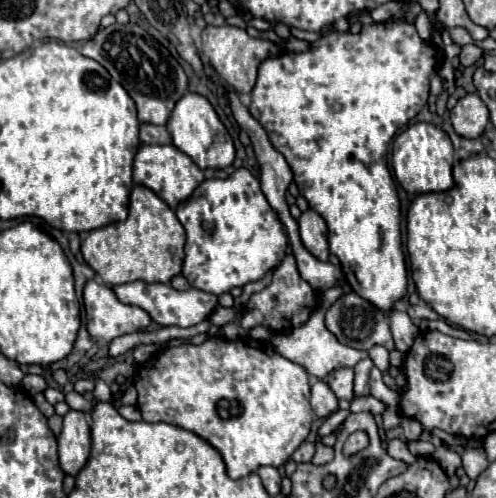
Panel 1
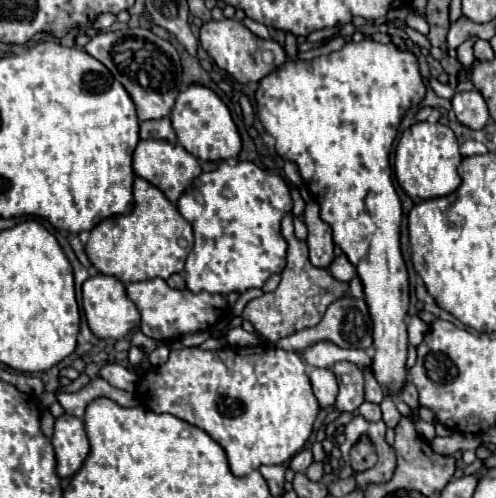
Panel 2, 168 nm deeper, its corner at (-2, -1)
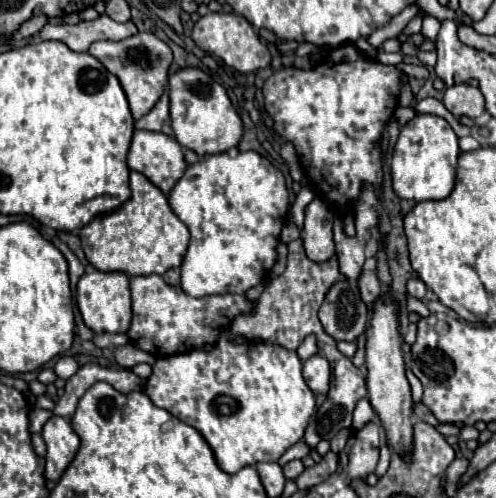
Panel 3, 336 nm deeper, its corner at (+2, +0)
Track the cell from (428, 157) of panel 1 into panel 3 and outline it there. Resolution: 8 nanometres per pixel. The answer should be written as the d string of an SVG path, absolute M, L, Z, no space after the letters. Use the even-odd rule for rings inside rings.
M417 114L399 134L391 158L393 190L403 200L443 200L455 186L455 168L459 158L457 136L451 126L435 114Z

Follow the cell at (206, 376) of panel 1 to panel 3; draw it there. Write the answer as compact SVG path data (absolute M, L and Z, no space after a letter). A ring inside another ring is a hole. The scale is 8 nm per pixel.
M223 330L224 338L219 341L219 344L209 352L209 350L191 350L187 354L173 354L173 356L167 356L167 358L159 358L155 364L153 364L153 374L151 378L147 378L145 382L145 394L151 398L151 402L167 412L171 412L173 416L177 416L181 422L193 426L203 438L205 442L209 444L209 448L213 450L213 456L219 464L219 468L223 472L229 472L229 474L235 474L239 468L243 466L255 466L259 462L277 462L293 444L297 444L299 440L303 440L303 432L307 428L307 422L311 418L311 414L315 412L315 394L311 392L311 388L305 384L303 380L303 374L301 374L301 368L303 368L303 362L299 360L299 356L293 352L293 350L285 350L281 346L267 346L267 344L257 344L257 342L241 342L241 344L233 344L229 341L230 330Z

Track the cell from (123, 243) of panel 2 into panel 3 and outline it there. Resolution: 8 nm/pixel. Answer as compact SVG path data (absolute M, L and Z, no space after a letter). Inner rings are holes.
M131 172L131 192L133 192L131 198L127 202L123 202L121 208L117 208L109 214L101 214L101 216L93 218L87 226L81 228L79 238L81 238L81 246L83 246L87 260L97 270L103 270L103 272L115 272L117 270L117 272L125 272L131 276L165 274L169 268L181 266L181 260L183 260L187 246L189 246L189 230L171 210L167 196L151 180L147 180L139 172Z

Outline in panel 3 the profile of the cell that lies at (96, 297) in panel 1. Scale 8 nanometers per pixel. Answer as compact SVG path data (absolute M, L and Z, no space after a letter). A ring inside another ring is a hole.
M93 270L79 278L77 284L77 306L85 320L85 324L101 334L101 332L113 332L113 334L125 334L131 324L131 294L129 294L129 278L123 272L101 272Z

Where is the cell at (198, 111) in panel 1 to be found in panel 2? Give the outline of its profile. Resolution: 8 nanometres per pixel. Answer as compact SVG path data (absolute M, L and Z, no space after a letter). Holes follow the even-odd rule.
M191 85L183 93L179 93L169 119L177 133L177 141L201 161L227 161L231 157L237 157L241 151L241 137L227 105L207 87Z

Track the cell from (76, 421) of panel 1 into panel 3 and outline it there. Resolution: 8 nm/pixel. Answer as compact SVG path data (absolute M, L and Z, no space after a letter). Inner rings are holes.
M51 416L41 432L45 446L47 446L47 456L45 456L45 478L57 482L63 474L63 470L69 466L73 456L79 450L79 438L71 430L71 424L65 418Z

